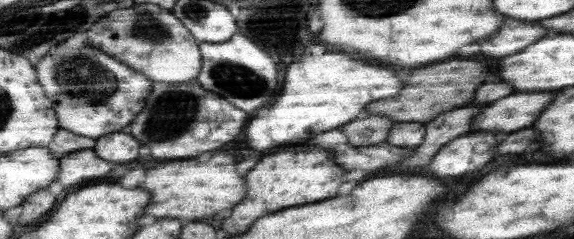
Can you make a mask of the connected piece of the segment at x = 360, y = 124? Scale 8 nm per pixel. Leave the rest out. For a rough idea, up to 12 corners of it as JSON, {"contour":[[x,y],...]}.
{"contour":[[382,116],[356,118],[342,126],[348,144],[386,142],[390,122]]}

